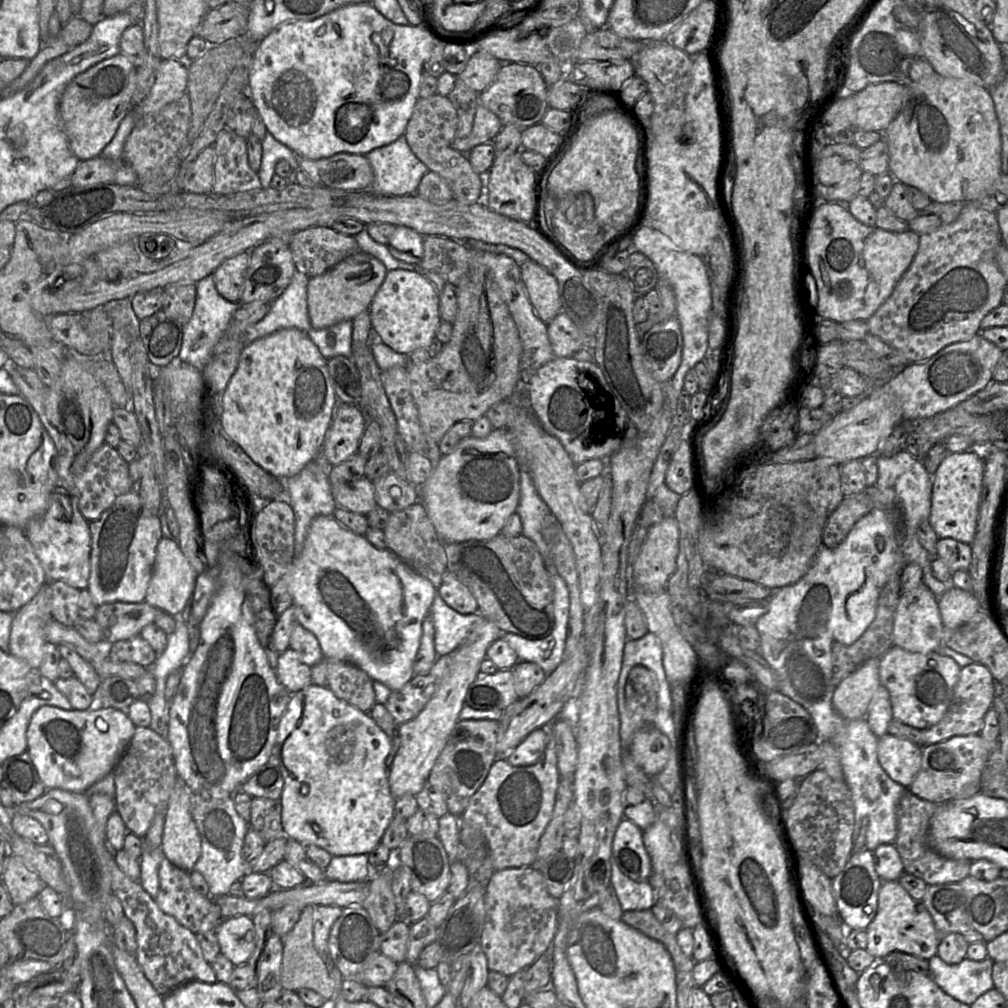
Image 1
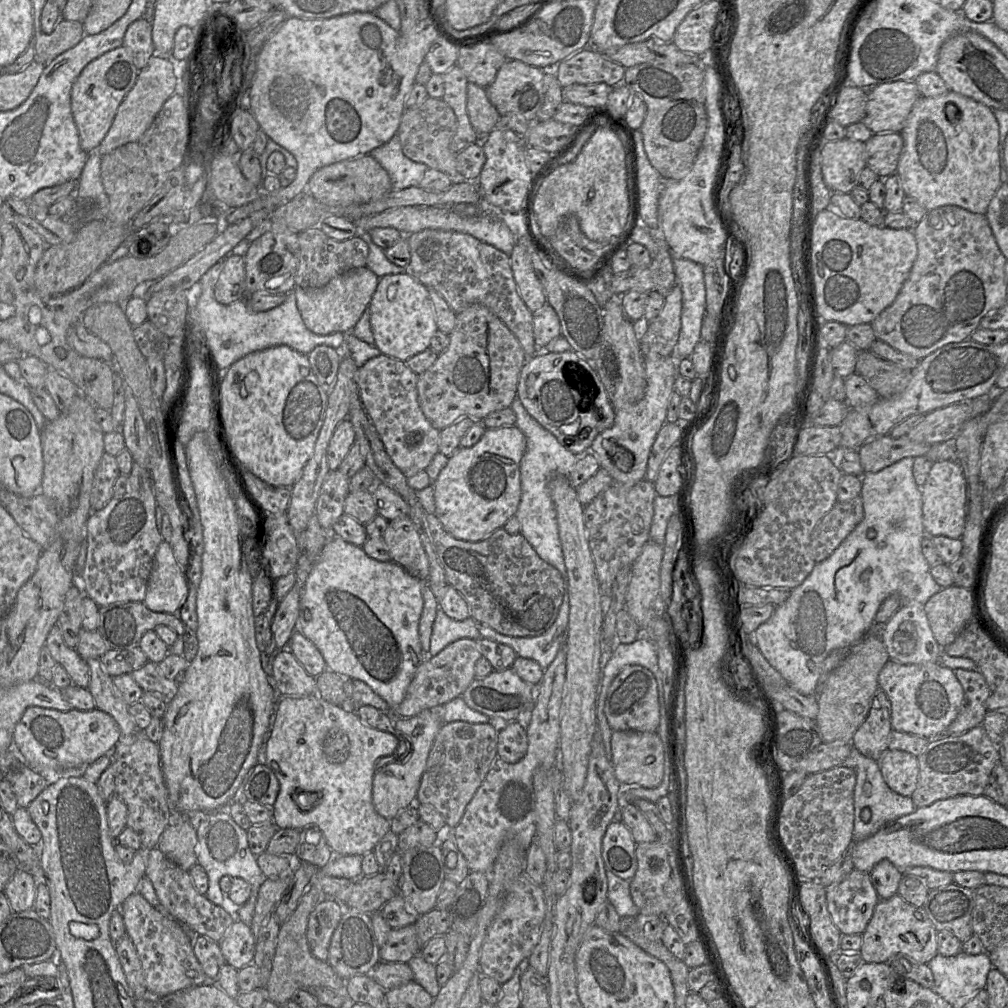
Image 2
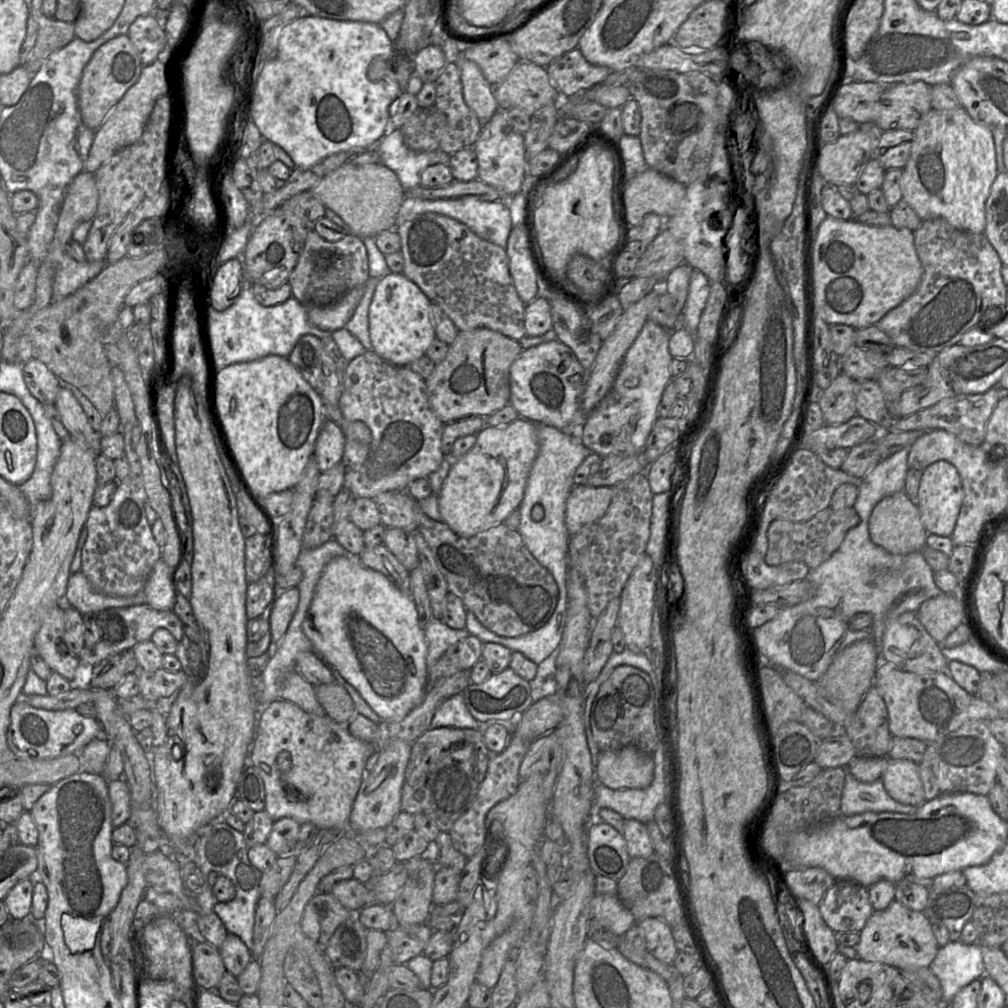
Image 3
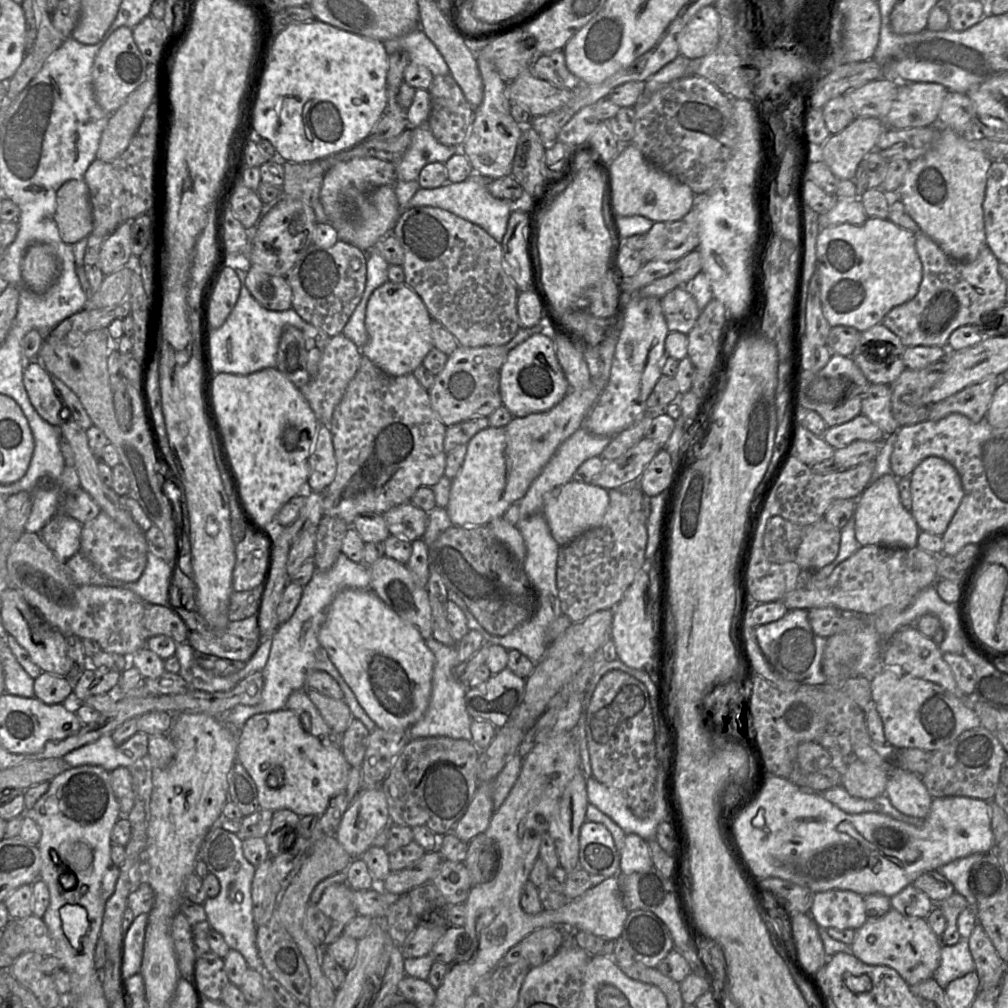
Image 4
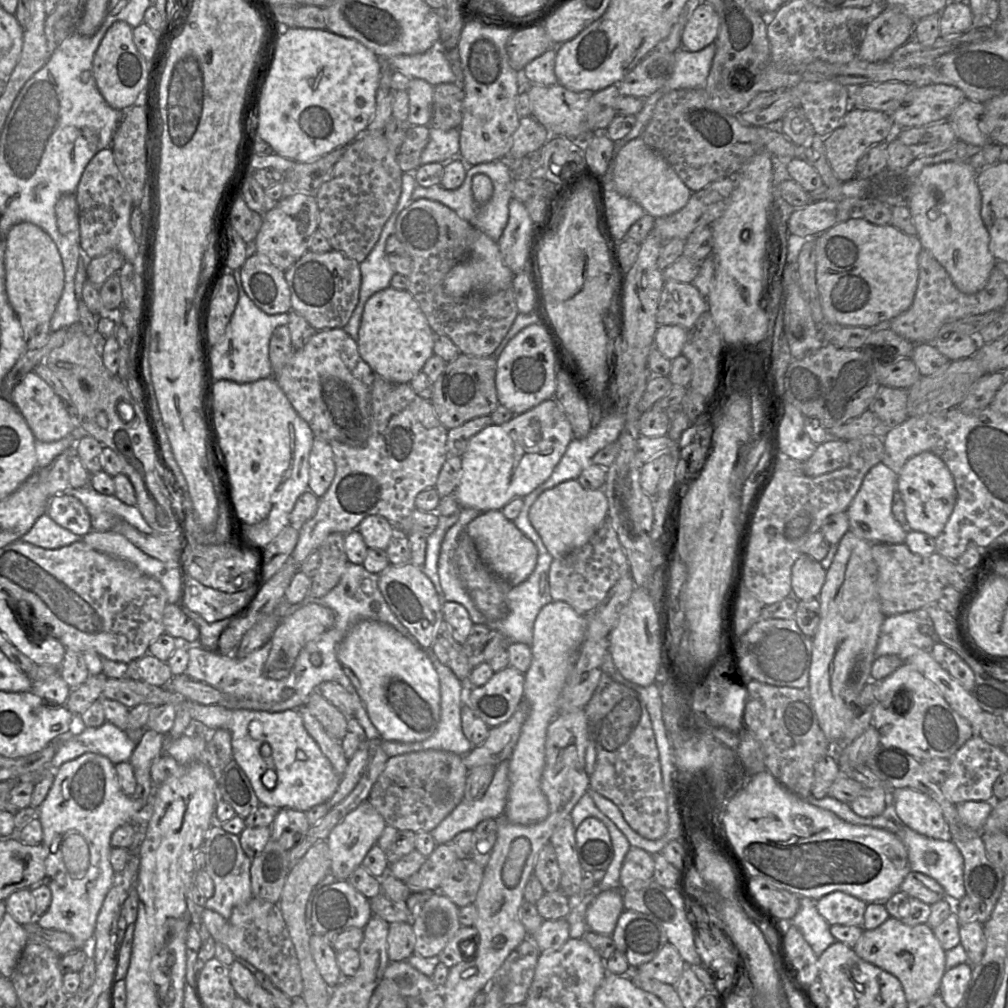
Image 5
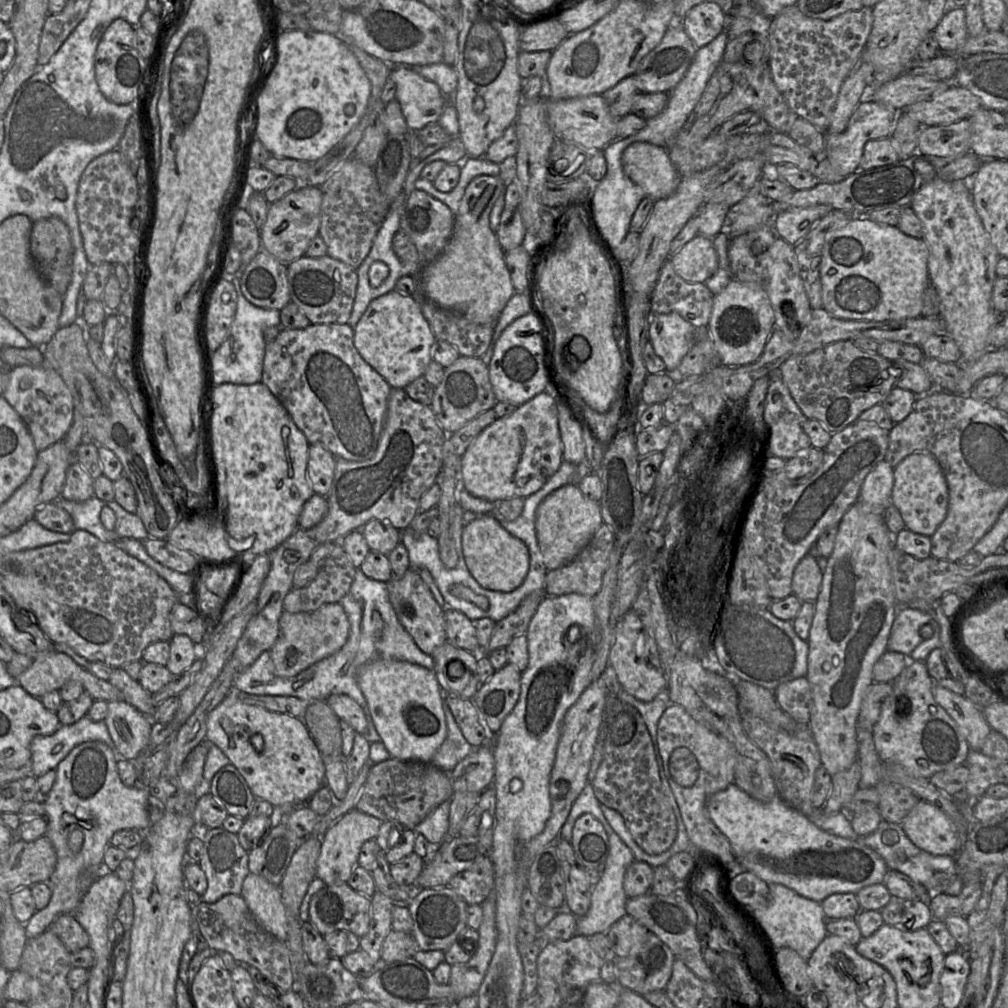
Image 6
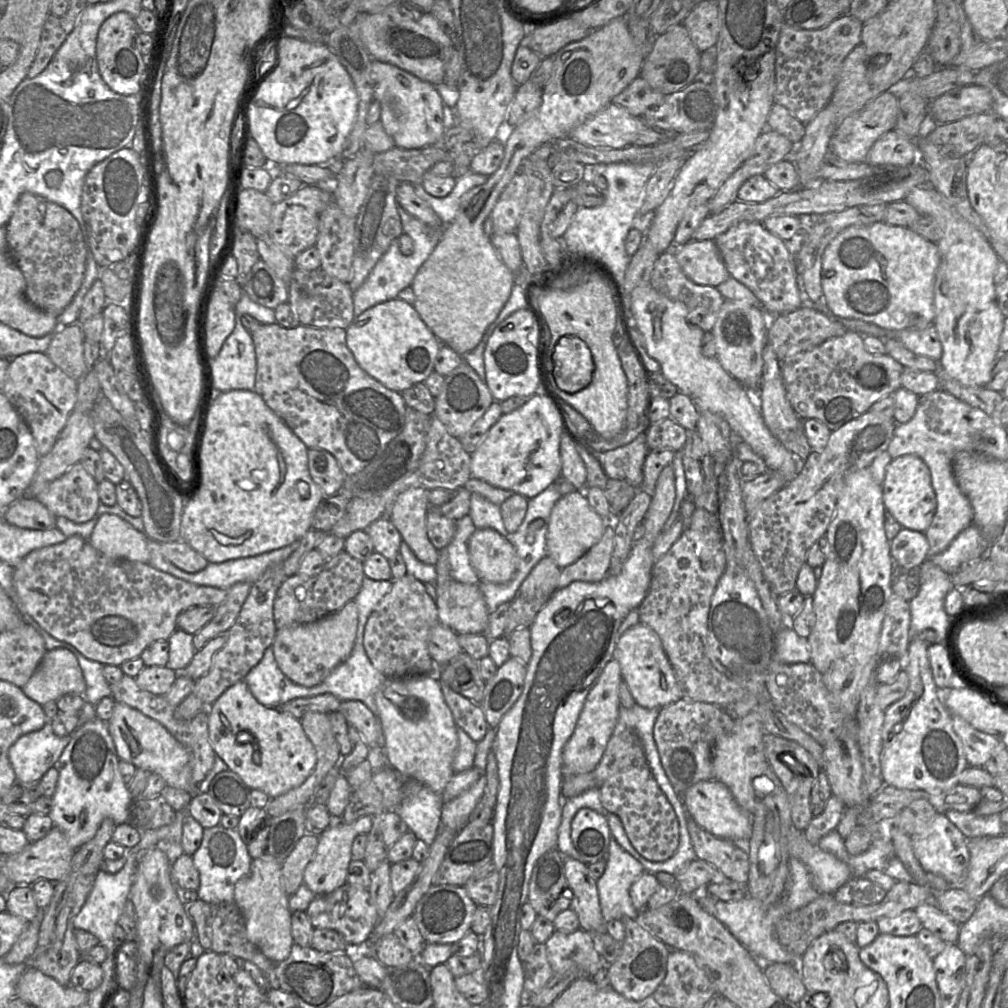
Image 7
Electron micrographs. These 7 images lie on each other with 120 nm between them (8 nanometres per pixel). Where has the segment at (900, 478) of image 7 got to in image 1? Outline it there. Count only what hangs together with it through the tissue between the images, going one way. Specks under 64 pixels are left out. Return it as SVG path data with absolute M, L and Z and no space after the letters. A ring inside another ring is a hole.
M980 449L949 453L933 475L931 512L928 518L938 538L971 544L977 526L985 461Z

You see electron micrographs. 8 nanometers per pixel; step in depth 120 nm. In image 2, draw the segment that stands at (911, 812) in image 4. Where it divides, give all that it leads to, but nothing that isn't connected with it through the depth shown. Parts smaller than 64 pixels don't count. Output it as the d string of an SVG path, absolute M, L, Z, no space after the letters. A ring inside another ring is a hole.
M888 749L879 765L887 785L898 794L911 797L918 782L918 757L906 751Z

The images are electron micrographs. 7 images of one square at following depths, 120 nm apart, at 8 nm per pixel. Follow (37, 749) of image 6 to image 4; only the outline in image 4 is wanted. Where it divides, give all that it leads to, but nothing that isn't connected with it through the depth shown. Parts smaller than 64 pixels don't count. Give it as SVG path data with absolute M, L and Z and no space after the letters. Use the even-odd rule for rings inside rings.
M137 732L121 745L114 743L111 735L104 735L95 742L86 744L66 754L62 759L69 764L70 767L78 767L84 765L100 766L106 771L111 772L118 767L127 767L148 754L146 742L149 742L149 735L144 732Z

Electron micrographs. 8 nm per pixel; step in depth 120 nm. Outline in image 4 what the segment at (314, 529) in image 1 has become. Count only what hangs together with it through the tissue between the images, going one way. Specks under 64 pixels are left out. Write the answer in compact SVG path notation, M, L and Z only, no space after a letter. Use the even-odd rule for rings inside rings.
M372 589L339 592L327 610L318 642L377 727L384 730L409 729L423 717L432 692L434 655L419 630L389 608Z

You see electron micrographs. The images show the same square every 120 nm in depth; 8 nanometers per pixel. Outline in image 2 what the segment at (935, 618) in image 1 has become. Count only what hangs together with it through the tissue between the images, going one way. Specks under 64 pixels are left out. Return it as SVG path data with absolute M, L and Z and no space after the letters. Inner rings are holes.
M904 602L879 630L879 636L887 650L889 659L901 664L935 664L943 653L933 636L924 610L919 602Z

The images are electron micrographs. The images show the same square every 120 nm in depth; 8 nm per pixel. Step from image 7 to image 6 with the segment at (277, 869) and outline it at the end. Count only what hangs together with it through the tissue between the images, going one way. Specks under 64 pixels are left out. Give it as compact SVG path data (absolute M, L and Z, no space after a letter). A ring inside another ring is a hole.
M249 873L243 881L240 895L260 926L278 940L286 942L288 920L280 888L260 875Z

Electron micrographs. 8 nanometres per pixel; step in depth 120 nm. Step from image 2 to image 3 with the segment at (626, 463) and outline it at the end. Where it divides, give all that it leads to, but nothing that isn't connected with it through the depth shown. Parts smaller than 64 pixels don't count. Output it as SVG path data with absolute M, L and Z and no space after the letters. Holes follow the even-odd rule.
M648 319L639 335L625 353L615 381L582 429L582 443L601 457L633 456L643 452L654 422L657 407L667 383L674 379L670 373L673 357L669 352L670 331Z

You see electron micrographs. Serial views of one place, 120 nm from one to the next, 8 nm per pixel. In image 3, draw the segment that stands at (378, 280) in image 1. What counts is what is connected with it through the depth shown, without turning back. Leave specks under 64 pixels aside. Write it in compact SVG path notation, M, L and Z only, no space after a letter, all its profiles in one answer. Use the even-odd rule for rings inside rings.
M365 286L356 287L335 303L322 307L306 307L310 323L328 332L345 328L359 305L364 291Z

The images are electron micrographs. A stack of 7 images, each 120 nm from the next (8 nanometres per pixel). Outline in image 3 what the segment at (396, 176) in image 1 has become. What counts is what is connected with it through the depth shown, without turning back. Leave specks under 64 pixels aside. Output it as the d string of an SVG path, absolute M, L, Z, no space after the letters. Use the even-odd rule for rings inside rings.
M400 129L388 130L384 137L370 149L378 152L381 163L397 175L406 191L421 185L421 176L427 167L438 163L448 164L450 157L441 149L432 152L410 150L404 143Z

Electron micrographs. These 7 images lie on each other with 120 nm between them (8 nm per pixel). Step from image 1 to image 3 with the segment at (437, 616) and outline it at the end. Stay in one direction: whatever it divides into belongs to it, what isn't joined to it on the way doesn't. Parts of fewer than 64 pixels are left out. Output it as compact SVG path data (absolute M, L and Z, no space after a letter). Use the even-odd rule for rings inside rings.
M432 617L425 628L428 673L430 668L436 664L450 646L465 639L469 635L466 628L452 629L443 620Z

